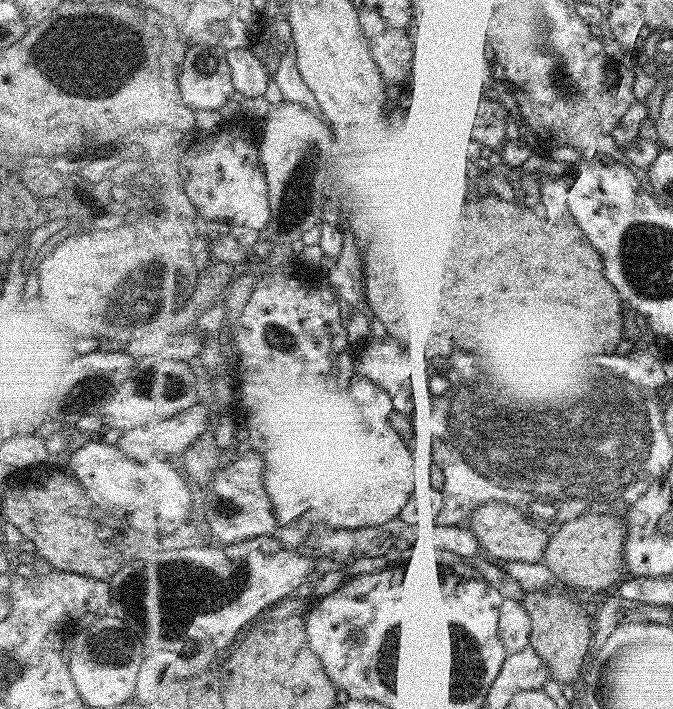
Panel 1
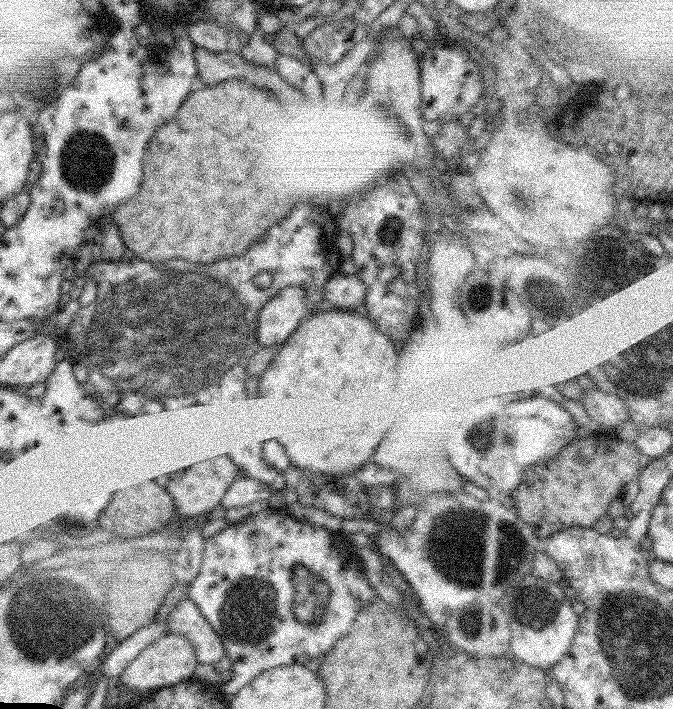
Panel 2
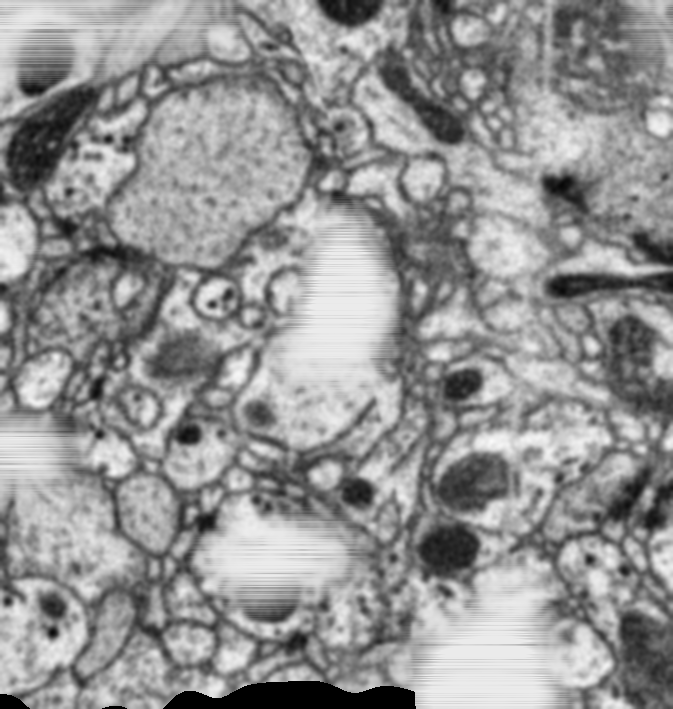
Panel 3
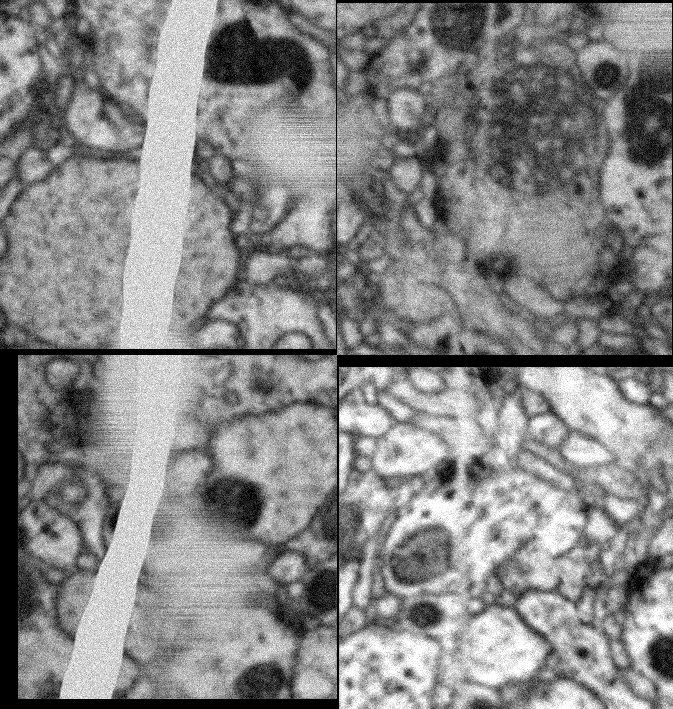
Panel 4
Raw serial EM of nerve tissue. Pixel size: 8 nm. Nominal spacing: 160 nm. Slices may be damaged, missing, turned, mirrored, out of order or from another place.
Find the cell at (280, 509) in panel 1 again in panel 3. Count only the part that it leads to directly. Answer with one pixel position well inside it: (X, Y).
(307, 386)

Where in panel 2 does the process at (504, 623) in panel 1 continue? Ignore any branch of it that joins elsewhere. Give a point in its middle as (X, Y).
(184, 562)

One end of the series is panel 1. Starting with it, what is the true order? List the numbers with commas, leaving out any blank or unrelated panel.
1, 2, 3, 4

